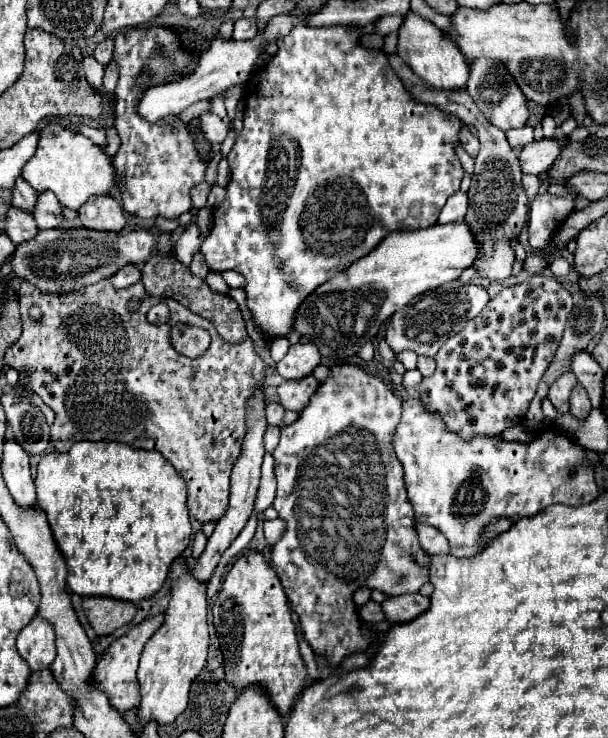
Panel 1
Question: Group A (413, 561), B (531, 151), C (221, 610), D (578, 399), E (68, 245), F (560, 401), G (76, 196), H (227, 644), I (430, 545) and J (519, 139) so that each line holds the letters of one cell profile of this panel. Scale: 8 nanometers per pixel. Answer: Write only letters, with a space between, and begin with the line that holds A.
A
B
C H
D
E
F
G
I
J

